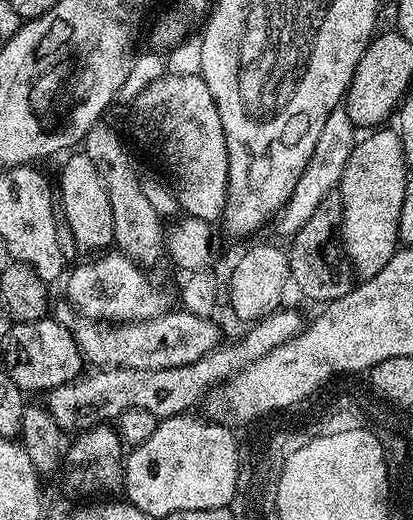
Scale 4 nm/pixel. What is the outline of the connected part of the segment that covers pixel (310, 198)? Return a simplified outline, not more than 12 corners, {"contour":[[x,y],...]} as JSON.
{"contour":[[340,106],[326,119],[278,230],[293,236],[338,187],[356,143]]}

